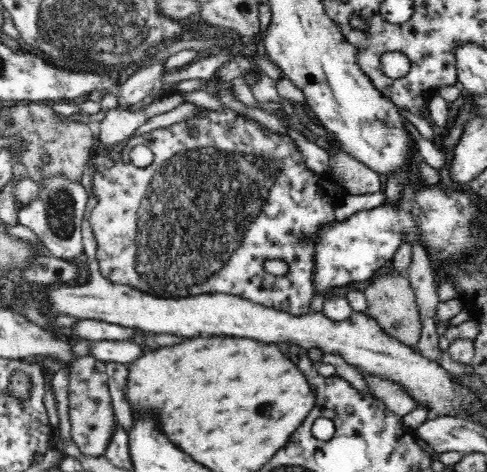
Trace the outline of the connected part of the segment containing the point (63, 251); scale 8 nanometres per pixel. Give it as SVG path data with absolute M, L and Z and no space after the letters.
M53 178L41 187L40 198L36 202L22 205L18 210L18 223L33 228L52 251L53 257L77 263L77 259L85 252L81 229L87 198L87 191L81 184Z

